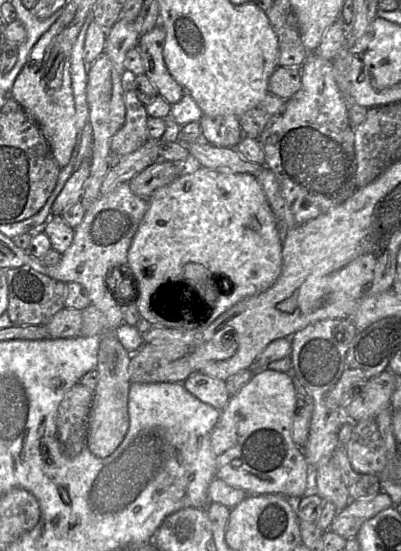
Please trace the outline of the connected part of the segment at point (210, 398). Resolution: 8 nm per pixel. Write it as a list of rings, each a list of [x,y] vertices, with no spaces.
[[[202,372],[191,374],[183,381],[183,385],[197,399],[218,410],[222,410],[230,399],[226,381],[210,377]]]

